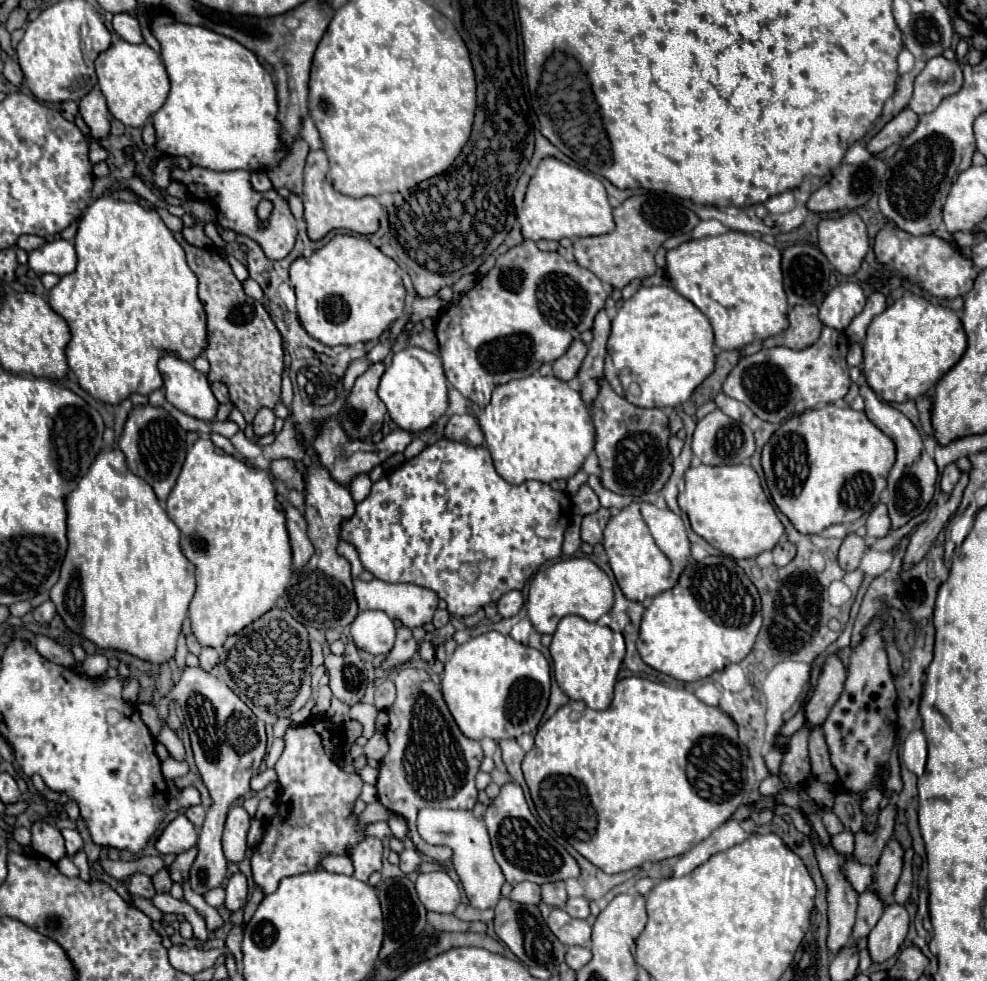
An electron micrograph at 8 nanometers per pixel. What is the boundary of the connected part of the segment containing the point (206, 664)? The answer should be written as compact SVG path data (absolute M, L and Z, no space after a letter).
M202 648L202 652L200 652L198 658L200 658L200 666L206 672L210 672L218 664L218 652L214 648Z

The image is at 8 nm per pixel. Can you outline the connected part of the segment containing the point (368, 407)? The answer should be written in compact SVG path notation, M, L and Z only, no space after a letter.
M382 362L370 364L368 370L356 378L344 408L338 412L340 426L350 440L370 440L384 422L386 406L376 394L382 374Z

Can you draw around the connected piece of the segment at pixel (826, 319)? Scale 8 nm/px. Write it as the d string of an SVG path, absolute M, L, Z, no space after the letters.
M840 282L826 294L820 306L820 320L830 328L844 330L854 320L854 316L862 312L864 304L864 290L856 282Z

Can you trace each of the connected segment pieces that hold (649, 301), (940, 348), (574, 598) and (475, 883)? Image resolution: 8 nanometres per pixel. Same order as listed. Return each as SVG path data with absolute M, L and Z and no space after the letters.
M662 284L662 286L642 286L632 298L624 300L622 308L618 310L616 318L612 320L612 332L610 332L610 338L608 338L608 366L614 366L614 372L616 372L618 380L620 380L620 384L622 384L622 394L624 394L624 398L626 398L630 404L634 404L634 406L638 406L638 408L680 406L682 402L686 402L686 400L692 396L692 392L696 390L696 386L700 386L702 380L714 370L714 352L712 352L712 348L714 348L712 326L710 326L708 318L706 318L690 300L686 300L684 296L680 296L680 294L678 294L672 286L668 286L668 284Z
M902 296L868 326L862 372L884 402L906 402L926 394L964 354L966 332L952 308L934 306L922 296Z
M566 558L560 560L546 570L540 570L528 592L528 618L540 634L554 634L558 622L568 616L576 614L588 622L596 622L600 616L608 614L614 604L614 590L612 582L604 570L600 570L590 558Z
M422 808L416 820L418 832L422 840L428 844L442 844L454 850L454 870L460 876L468 902L474 908L494 908L496 902L502 898L500 888L504 884L504 874L492 856L492 846L488 838L488 830L482 820L474 818L468 810L440 810L440 808Z

